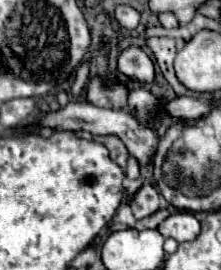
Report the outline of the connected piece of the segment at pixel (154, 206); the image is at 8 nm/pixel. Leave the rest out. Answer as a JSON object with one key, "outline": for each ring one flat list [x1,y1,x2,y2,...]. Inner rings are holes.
{"outline":[[144,184,136,194,134,198,130,200,130,208,132,208,132,214,136,220,140,218,146,218,154,212,158,212,162,208,162,196,160,192,152,186,152,184]]}

